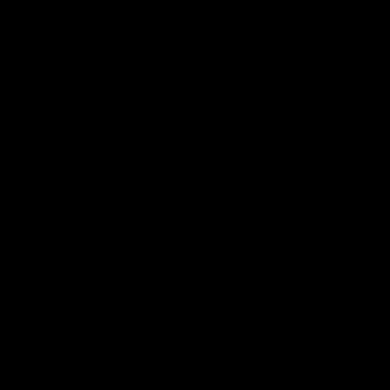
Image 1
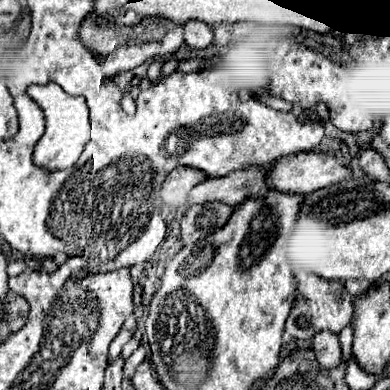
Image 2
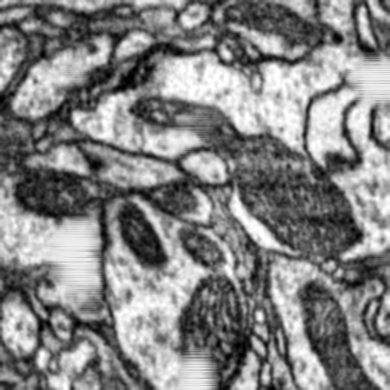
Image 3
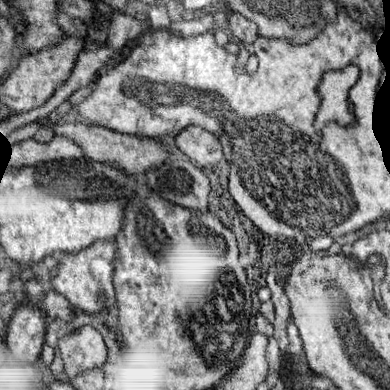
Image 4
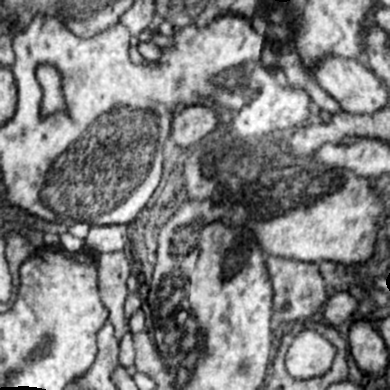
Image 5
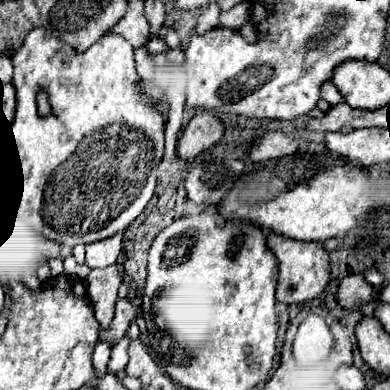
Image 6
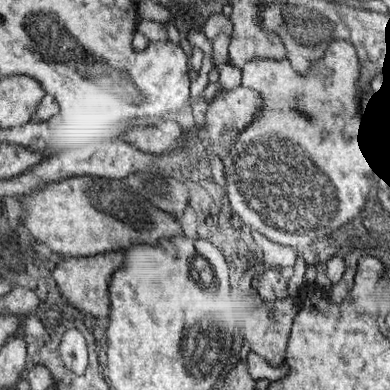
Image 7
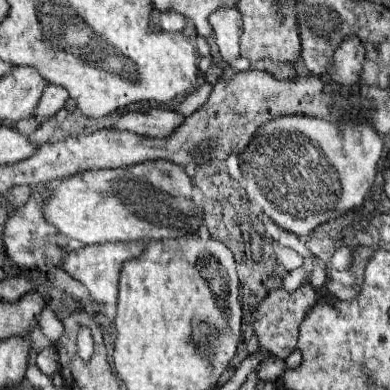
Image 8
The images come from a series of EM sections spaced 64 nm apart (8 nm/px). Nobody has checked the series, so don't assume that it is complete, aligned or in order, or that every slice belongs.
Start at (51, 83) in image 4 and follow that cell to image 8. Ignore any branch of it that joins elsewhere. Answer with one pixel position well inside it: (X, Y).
(15, 98)

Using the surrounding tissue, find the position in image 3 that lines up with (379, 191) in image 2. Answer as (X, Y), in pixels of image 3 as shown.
(7, 177)

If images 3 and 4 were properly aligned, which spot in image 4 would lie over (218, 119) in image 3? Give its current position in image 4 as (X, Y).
(217, 99)

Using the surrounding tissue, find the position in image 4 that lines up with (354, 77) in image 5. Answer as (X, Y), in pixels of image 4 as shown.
(24, 79)

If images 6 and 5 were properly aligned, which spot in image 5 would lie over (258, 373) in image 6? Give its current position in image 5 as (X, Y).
(254, 388)

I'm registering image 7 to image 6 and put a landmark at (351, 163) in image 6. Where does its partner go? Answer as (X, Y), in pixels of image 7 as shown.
(29, 179)

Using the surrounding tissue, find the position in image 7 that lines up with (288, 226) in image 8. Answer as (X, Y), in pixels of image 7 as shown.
(280, 236)

